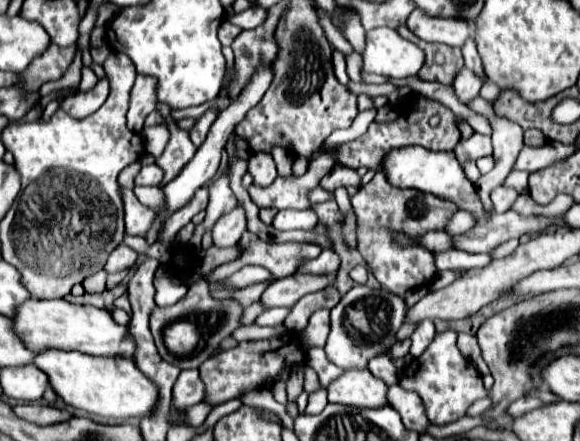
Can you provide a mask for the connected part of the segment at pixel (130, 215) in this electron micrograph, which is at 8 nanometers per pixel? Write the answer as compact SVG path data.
M121 189L121 199L125 205L125 231L129 235L143 237L153 223L153 217L155 217L153 209L139 203L139 199L135 197L135 193L131 189Z

